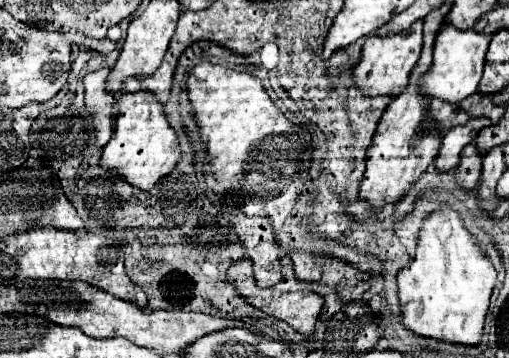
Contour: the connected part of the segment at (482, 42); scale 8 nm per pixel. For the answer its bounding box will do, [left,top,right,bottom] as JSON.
[418,24,490,104]

